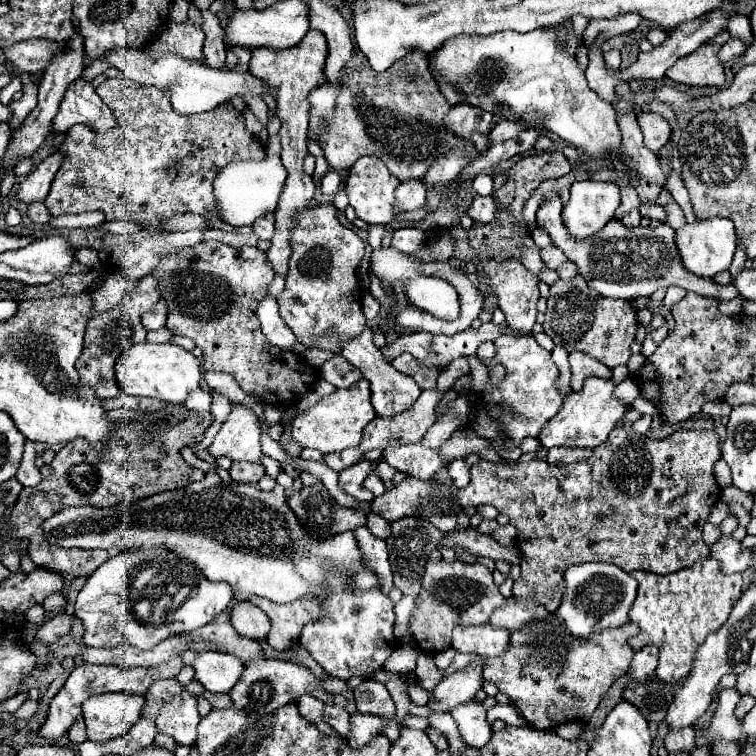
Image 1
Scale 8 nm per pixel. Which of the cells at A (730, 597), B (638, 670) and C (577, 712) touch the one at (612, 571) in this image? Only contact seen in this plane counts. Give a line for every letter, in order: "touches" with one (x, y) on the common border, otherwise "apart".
A: touches (636, 593)
B: apart
C: touches (589, 634)

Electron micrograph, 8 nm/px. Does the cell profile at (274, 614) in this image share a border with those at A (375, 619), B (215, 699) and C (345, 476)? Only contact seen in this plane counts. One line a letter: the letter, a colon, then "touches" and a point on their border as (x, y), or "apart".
A: touches (310, 621)
B: apart
C: apart

